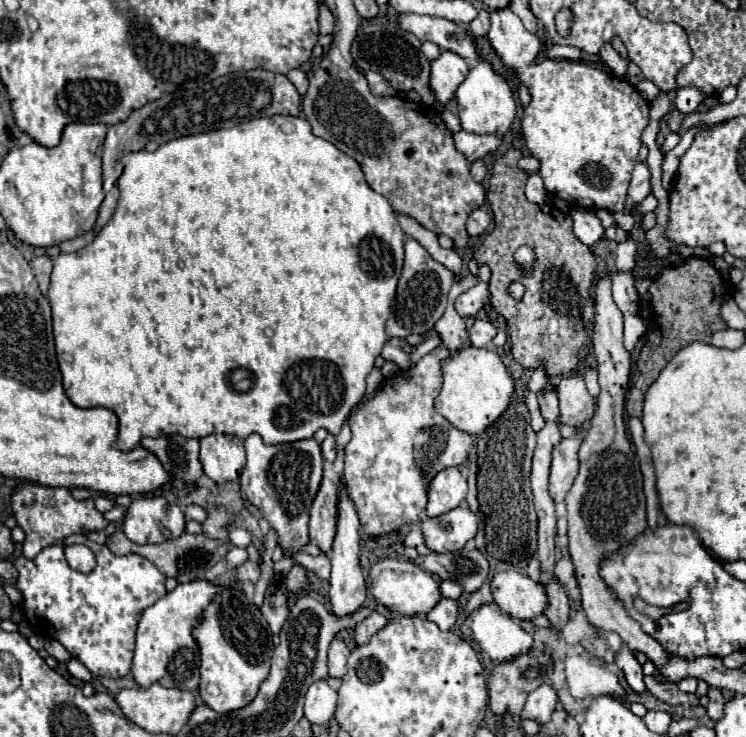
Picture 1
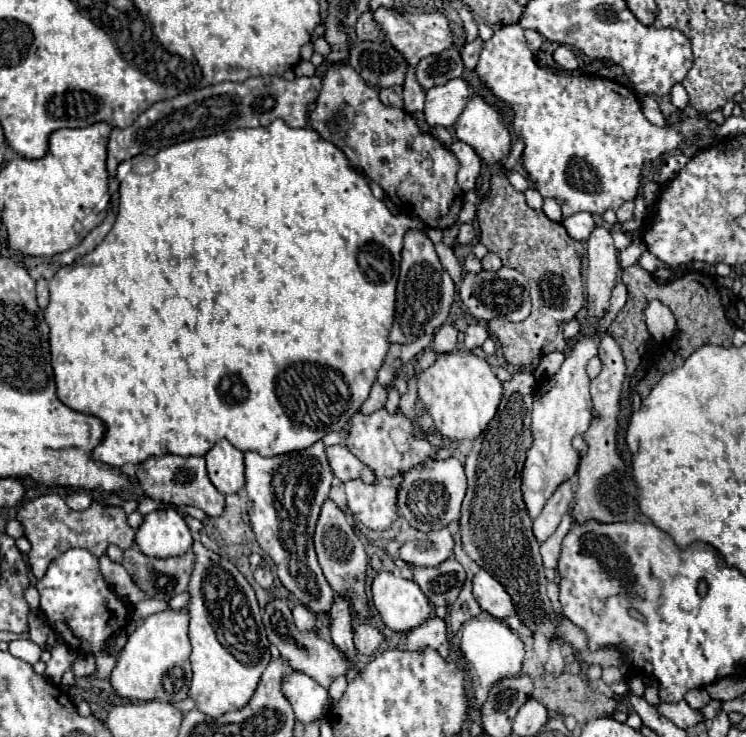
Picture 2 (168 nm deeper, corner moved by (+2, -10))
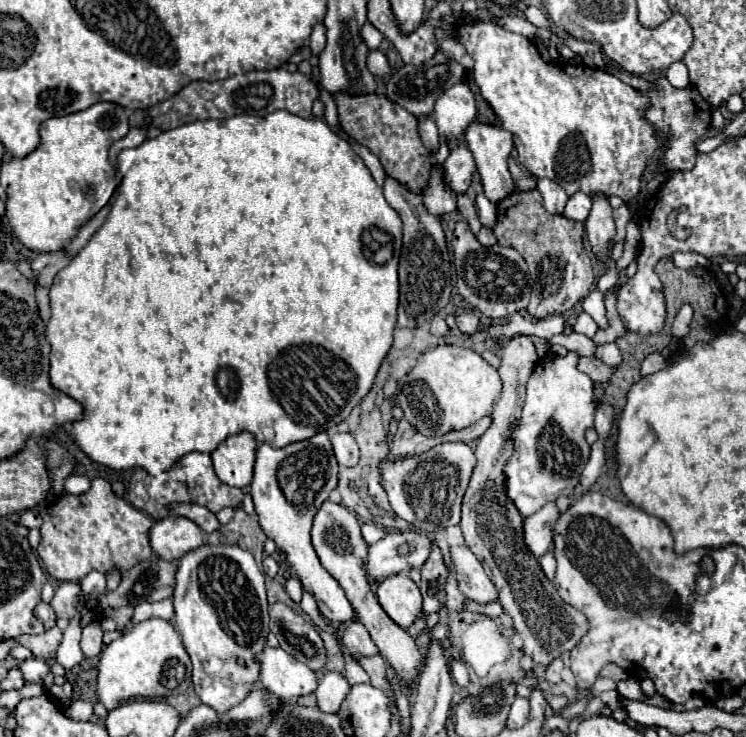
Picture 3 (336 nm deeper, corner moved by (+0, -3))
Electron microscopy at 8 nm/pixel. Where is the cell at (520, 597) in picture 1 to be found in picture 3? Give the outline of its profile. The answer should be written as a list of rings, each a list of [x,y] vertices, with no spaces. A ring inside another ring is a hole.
[[[465,545],[451,547],[449,551],[451,551],[451,561],[453,561],[459,591],[477,603],[497,601],[499,593],[497,593],[493,581],[485,575],[477,557]]]

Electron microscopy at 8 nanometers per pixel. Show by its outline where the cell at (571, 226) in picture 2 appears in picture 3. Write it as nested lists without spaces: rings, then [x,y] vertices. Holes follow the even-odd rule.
[[[573,193],[565,205],[563,215],[573,221],[585,221],[591,211],[591,195],[587,193]]]

